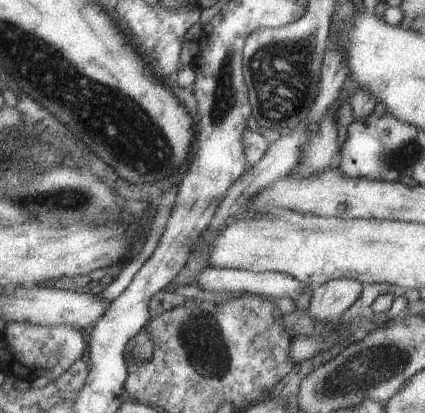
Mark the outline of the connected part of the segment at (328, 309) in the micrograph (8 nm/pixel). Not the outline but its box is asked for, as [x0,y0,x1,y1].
[307,279,364,321]

